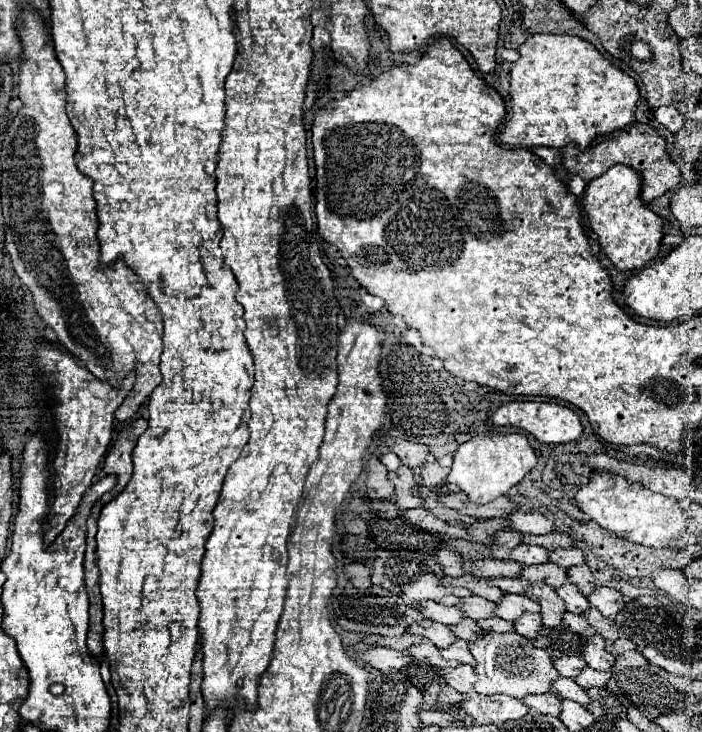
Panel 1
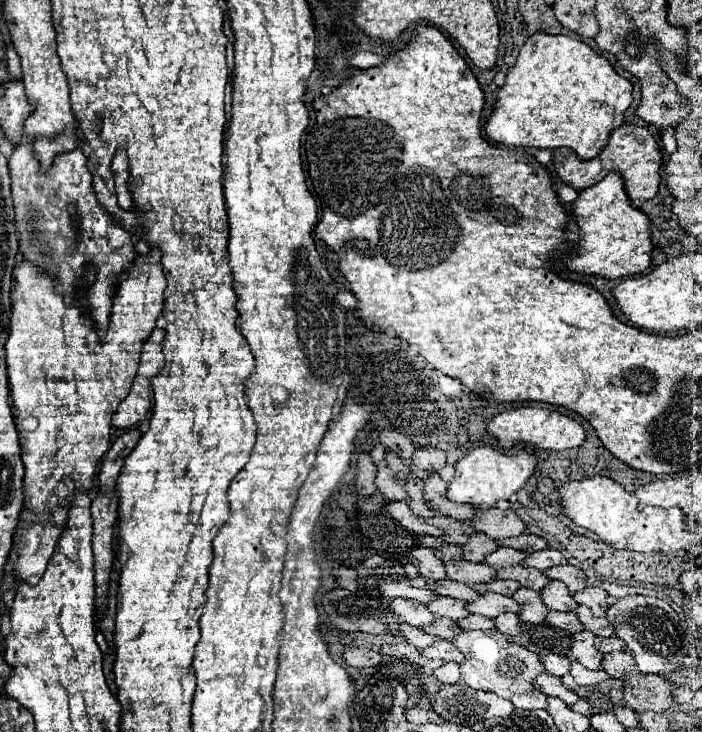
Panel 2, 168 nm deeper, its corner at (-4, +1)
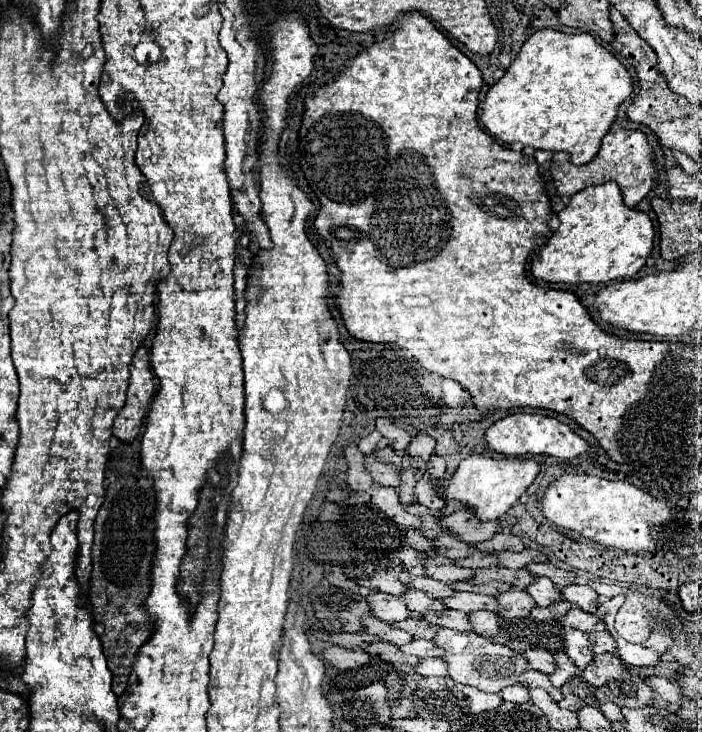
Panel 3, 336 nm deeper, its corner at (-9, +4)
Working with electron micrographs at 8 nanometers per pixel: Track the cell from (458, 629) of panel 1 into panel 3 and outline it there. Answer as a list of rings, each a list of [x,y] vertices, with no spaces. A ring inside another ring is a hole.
[[[407,617],[399,623],[393,623],[393,627],[407,631],[415,639],[433,639],[439,629],[437,625],[429,625],[425,619],[417,619],[417,617]]]

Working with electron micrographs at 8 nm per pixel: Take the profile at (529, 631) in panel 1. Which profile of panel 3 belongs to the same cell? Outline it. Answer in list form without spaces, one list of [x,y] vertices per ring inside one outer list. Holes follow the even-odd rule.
[[[473,611],[467,615],[471,631],[483,637],[495,637],[501,629],[501,619],[493,611]]]

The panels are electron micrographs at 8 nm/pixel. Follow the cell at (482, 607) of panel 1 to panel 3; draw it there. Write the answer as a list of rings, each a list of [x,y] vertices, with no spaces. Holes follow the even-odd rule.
[[[411,587],[401,595],[401,599],[405,601],[407,609],[409,609],[411,613],[417,613],[417,615],[439,613],[441,609],[445,609],[445,605],[443,605],[439,599],[435,599],[435,597],[427,595],[427,593],[423,593],[423,591],[411,589]]]

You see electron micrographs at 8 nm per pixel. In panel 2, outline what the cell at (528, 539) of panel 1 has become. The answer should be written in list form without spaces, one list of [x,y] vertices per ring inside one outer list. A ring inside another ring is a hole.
[[[522,534],[522,536],[516,536],[516,538],[504,538],[504,540],[500,540],[500,544],[516,548],[516,550],[524,550],[524,552],[534,552],[534,550],[542,550],[542,548],[550,546],[546,538],[534,536],[534,534]]]

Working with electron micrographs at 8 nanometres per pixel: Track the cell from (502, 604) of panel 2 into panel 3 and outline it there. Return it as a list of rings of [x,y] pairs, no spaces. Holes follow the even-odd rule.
[[[455,593],[447,599],[443,599],[443,603],[449,609],[459,609],[463,613],[471,613],[471,611],[479,611],[479,609],[495,611],[495,599],[487,597],[487,595],[477,595],[477,593]]]

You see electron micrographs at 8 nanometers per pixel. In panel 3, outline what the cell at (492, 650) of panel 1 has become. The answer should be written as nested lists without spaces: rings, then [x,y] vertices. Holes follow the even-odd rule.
[[[439,629],[433,643],[445,651],[443,661],[449,661],[451,675],[455,669],[453,665],[457,665],[457,683],[477,687],[479,691],[499,693],[503,687],[515,685],[519,675],[529,669],[527,661],[523,659],[521,653],[517,653],[505,645],[497,645],[497,643],[489,641],[487,637],[475,635],[473,631],[461,633],[461,631],[451,631],[451,629]]]

